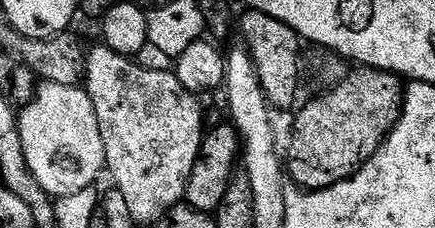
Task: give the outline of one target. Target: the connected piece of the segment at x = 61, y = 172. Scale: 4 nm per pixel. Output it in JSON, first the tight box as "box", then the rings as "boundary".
{"box":[17,80,106,198],"boundary":[[[50,80],[38,83],[33,101],[26,108],[20,109],[17,125],[23,138],[23,154],[27,158],[27,166],[39,186],[43,186],[43,190],[51,198],[79,194],[79,190],[92,188],[98,183],[96,180],[100,178],[101,172],[103,176],[106,171],[105,147],[103,134],[99,134],[99,118],[84,87],[59,86],[59,82]]]}

